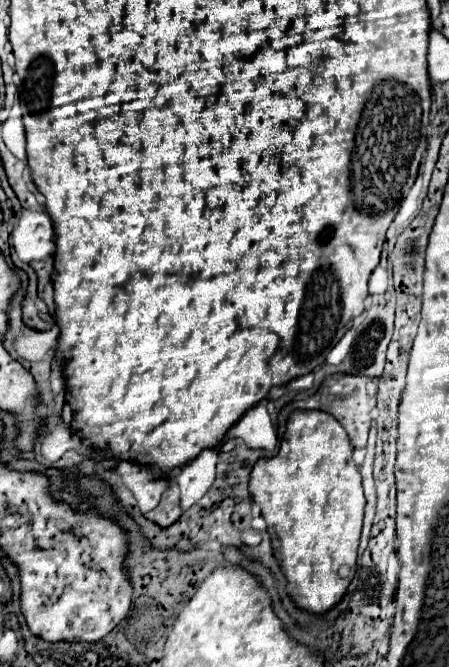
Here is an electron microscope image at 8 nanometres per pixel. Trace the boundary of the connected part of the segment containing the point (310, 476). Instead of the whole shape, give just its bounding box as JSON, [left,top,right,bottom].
[248,411,366,613]

